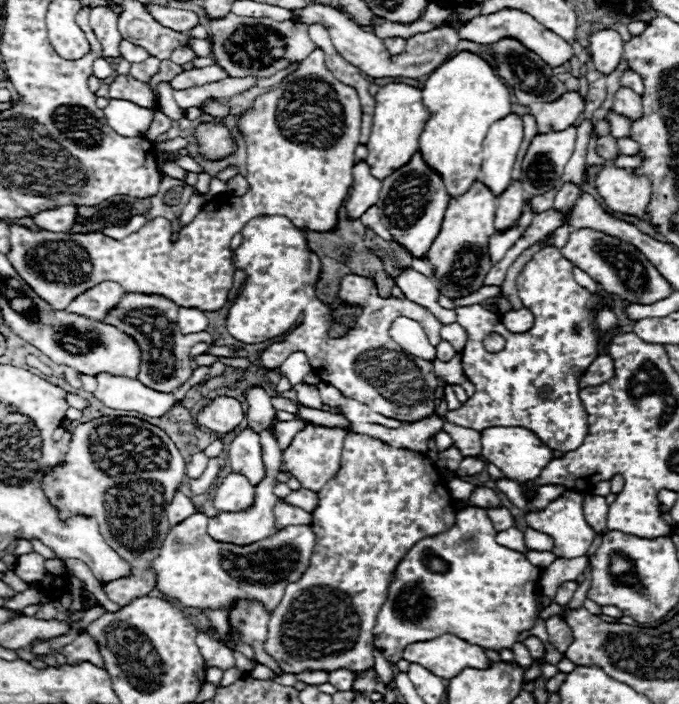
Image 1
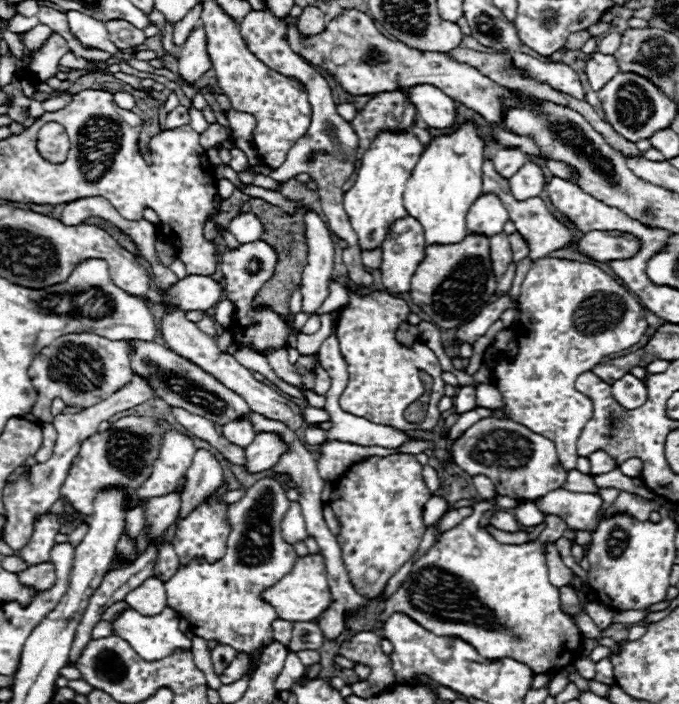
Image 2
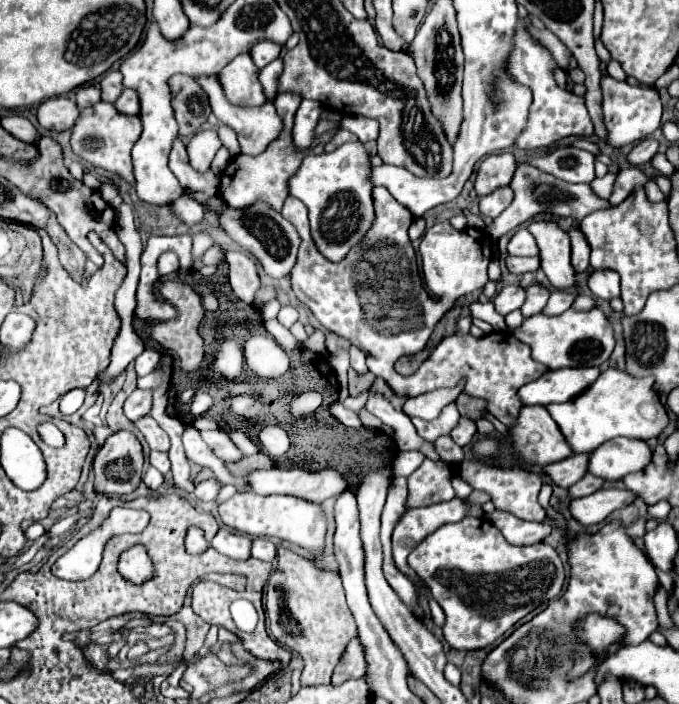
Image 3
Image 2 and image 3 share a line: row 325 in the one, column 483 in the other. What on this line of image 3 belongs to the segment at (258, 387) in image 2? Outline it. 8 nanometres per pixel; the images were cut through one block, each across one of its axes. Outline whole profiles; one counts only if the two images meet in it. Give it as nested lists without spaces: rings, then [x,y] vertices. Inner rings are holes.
[[[500,152],[500,154],[488,156],[480,164],[476,180],[474,180],[474,190],[478,192],[478,196],[486,196],[498,186],[508,184],[516,172],[516,166],[518,162],[512,152]]]

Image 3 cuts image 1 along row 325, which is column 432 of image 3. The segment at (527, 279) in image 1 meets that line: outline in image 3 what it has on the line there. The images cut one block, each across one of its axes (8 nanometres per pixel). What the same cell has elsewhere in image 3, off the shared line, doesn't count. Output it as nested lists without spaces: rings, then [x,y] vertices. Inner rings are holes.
[[[426,458],[422,466],[408,478],[410,486],[408,506],[410,508],[428,506],[454,498],[455,492],[450,481],[452,474],[454,466],[450,462]],[[464,518],[458,524],[442,526],[412,550],[412,554],[408,556],[408,564],[420,578],[424,578],[432,592],[432,598],[442,606],[446,614],[442,632],[446,642],[454,650],[486,648],[534,608],[554,600],[562,592],[566,580],[562,560],[550,544],[538,542],[530,546],[512,546],[486,518]]]

